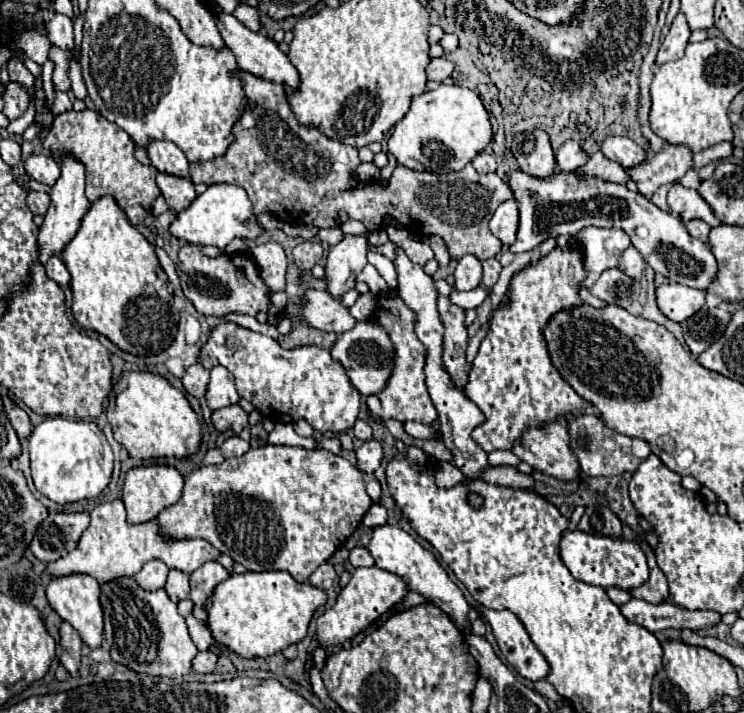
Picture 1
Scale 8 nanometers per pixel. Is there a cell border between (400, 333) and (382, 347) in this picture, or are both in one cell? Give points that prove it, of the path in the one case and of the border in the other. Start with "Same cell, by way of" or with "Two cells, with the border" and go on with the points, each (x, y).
Two cells, with the border (385, 387), (394, 369), (394, 345), (385, 328), (382, 328), (382, 325), (378, 324), (375, 318), (372, 318)

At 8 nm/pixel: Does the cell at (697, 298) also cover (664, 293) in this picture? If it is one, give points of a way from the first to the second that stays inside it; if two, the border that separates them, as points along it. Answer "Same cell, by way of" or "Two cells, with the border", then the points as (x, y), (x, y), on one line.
Same cell, by way of (682, 295)

